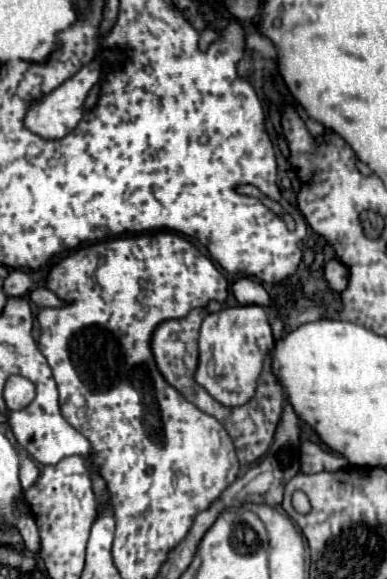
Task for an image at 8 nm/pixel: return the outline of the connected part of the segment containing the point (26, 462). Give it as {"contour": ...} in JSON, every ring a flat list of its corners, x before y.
{"contour":[[22,459,20,463,20,483,22,489,30,489,32,485,36,485,36,481,40,479,40,467,36,465,36,461,32,459]]}

